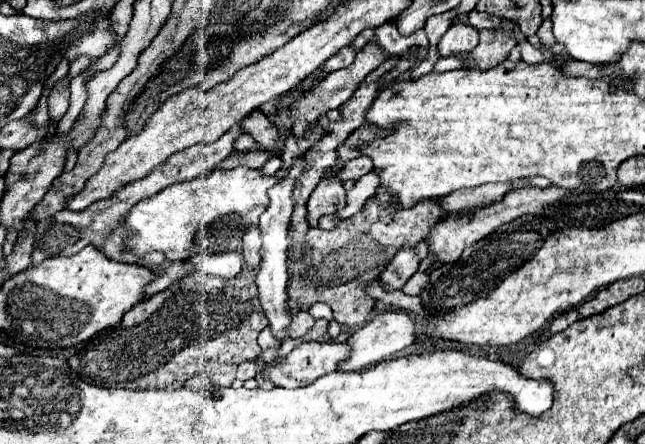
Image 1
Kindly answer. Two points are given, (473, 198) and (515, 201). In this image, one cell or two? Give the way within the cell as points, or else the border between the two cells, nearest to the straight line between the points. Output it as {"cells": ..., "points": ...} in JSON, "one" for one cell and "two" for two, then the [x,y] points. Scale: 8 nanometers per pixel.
{"cells":"two","points":[[458,213],[459,211],[481,208],[484,206],[489,206],[490,204],[501,202],[506,197],[506,194],[513,192],[513,189]]}

